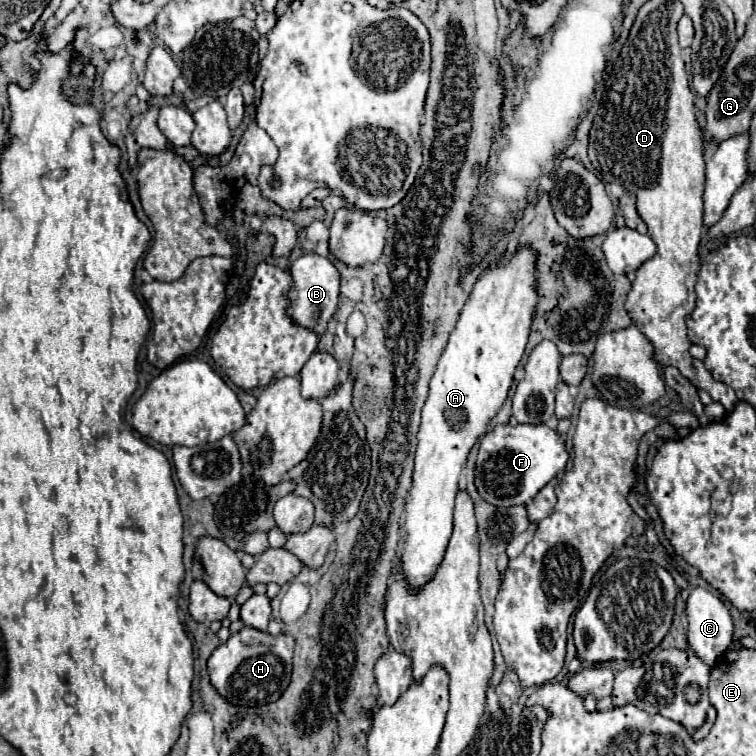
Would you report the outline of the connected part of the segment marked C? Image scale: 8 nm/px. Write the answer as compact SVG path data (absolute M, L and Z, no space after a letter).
M695 587L687 599L687 619L689 619L689 631L687 631L687 641L693 649L695 655L699 655L705 663L713 665L731 645L733 641L733 617L729 609L723 605L719 597L709 593L703 587Z

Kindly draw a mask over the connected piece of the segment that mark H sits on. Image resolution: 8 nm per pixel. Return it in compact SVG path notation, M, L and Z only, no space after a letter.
M243 627L239 633L233 633L225 643L221 643L209 657L207 667L211 683L233 705L257 707L271 703L281 697L291 681L293 647L295 639L291 635L269 635L253 627Z

